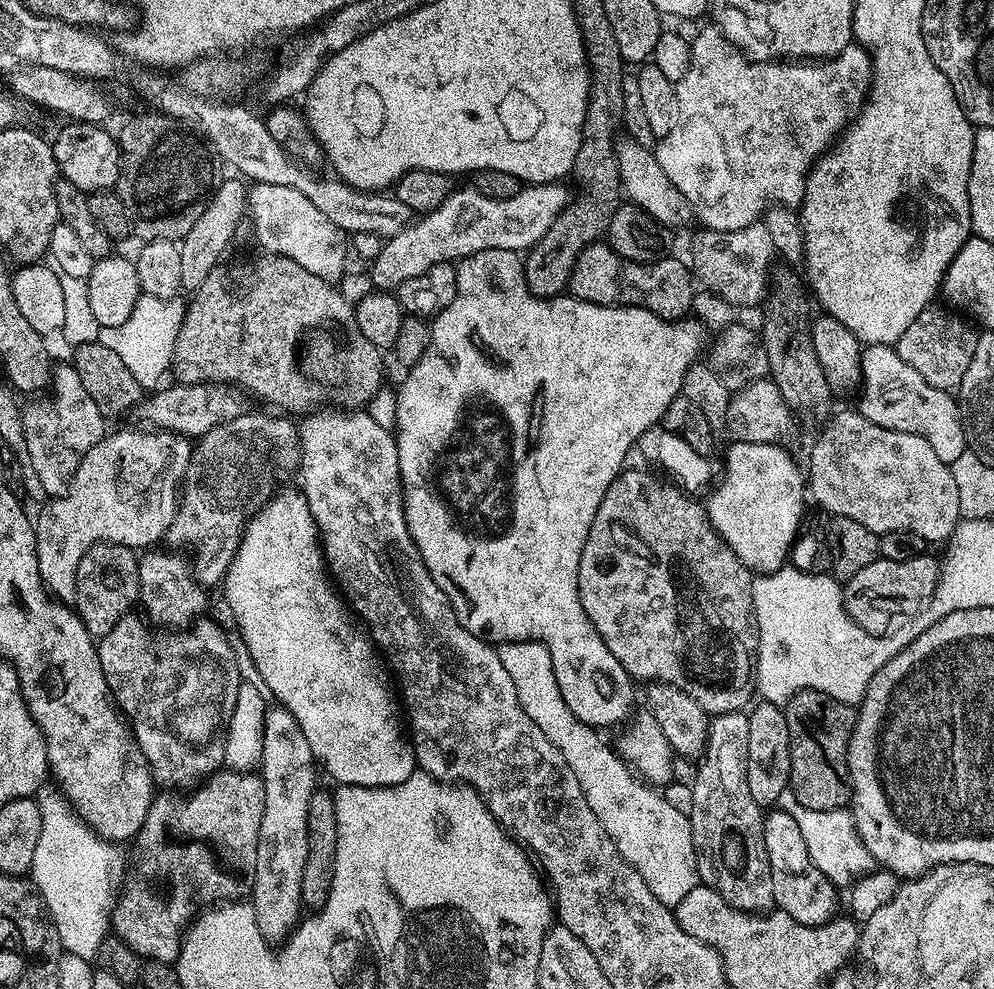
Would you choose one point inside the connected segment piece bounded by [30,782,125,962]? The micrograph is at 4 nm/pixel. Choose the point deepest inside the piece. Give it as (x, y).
(73, 867)

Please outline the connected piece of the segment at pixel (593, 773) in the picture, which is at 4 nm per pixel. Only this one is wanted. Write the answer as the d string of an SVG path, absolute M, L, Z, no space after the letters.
M515 640L509 644L499 645L498 651L502 658L502 666L506 666L506 674L510 674L510 679L518 690L518 702L522 710L526 710L526 714L530 714L530 722L534 722L534 726L538 726L538 730L542 730L542 734L546 734L546 738L550 738L550 742L554 742L554 746L560 748L562 758L566 758L570 770L574 770L582 786L586 802L590 802L590 810L594 810L598 822L602 822L602 830L610 834L618 854L622 854L622 858L626 858L626 862L630 862L630 866L634 866L634 870L642 874L642 880L646 882L646 886L650 886L650 894L654 894L658 902L669 906L682 902L682 898L686 898L686 894L690 894L690 890L694 890L698 883L696 847L687 812L678 810L678 806L670 806L663 791L655 792L650 785L643 784L624 765L623 758L600 737L603 735L590 725L583 724L572 713L570 706L566 706L562 690L558 686L558 678L554 674L554 662L546 645L538 640Z

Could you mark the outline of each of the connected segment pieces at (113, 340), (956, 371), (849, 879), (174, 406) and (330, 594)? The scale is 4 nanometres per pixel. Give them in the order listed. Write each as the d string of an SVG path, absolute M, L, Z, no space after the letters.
M141 293L133 313L126 322L122 322L121 326L101 328L97 343L109 347L122 359L141 389L155 389L161 383L160 378L164 374L166 376L171 369L174 343L184 320L185 307L185 301L181 297L162 300L154 295Z
M930 306L914 318L910 330L898 338L894 345L902 362L910 362L930 386L940 388L943 392L959 389L962 378L966 378L966 370L970 370L970 362L976 353L977 329L963 315L949 310L947 307Z
M791 790L780 795L778 808L779 811L790 814L794 822L798 822L798 830L802 830L802 839L806 841L806 850L810 850L814 866L818 866L818 870L822 870L822 874L826 874L826 878L830 878L830 882L836 885L837 889L847 889L877 867L876 860L870 850L866 850L858 834L851 811L843 808L809 810L807 806L802 806L802 802L798 802L798 798L794 798Z
M173 383L173 388L161 387L139 405L138 413L145 425L156 430L177 432L180 436L199 438L224 422L243 416L246 411L245 393L227 384L182 384Z
M279 491L248 521L247 527L244 528L244 536L240 539L240 546L234 554L234 562L230 562L228 573L224 575L223 588L224 600L228 603L229 610L232 611L232 620L236 623L241 638L244 639L244 648L248 651L248 656L252 659L252 664L256 667L261 682L280 699L277 700L279 707L294 714L298 726L302 726L302 734L306 734L306 742L310 742L312 759L323 771L325 768L336 779L337 785L353 784L367 788L385 788L386 786L394 786L398 782L406 782L406 778L415 775L418 771L416 755L412 753L412 746L406 735L405 725L402 723L401 705L398 703L397 697L396 700L392 697L392 688L388 685L389 673L378 655L378 649L373 644L371 635L358 623L357 617L350 611L349 605L342 599L341 593L337 591L330 579L322 547L322 533L316 529L314 514L310 514L308 499L304 497L303 491Z

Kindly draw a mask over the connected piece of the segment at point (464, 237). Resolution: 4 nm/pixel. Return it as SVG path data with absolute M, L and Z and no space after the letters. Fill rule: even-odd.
M560 182L530 184L521 187L514 198L501 200L486 198L486 194L472 186L461 192L454 190L438 210L423 213L406 230L383 241L381 252L370 264L372 280L376 283L373 285L380 290L395 290L402 282L426 274L432 266L459 262L487 248L527 253L550 230L554 218L568 207L570 195L564 186Z

